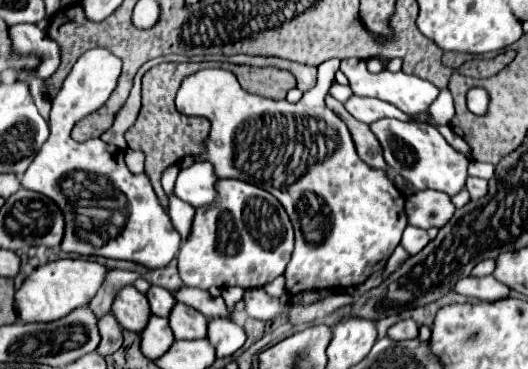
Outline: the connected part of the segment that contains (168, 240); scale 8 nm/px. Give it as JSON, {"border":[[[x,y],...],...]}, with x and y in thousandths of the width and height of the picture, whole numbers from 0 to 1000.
{"border":[[[174,130],[148,157],[98,271],[95,374],[38,493],[45,509],[98,537],[121,575],[125,634],[114,661],[121,683],[227,699],[280,726],[307,726],[333,694],[345,645],[307,564],[280,477],[250,472],[235,444],[235,412],[189,374],[155,390],[133,374],[136,341],[208,266],[227,206],[227,179],[227,157],[197,130]]]}

